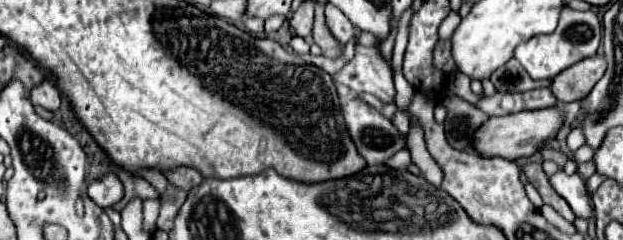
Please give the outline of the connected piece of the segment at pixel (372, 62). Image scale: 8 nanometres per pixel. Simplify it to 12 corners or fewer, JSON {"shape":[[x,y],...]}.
{"shape":[[360,46],[338,82],[394,102],[392,70],[374,46]]}

